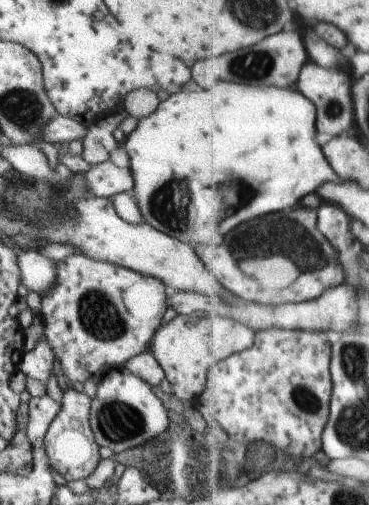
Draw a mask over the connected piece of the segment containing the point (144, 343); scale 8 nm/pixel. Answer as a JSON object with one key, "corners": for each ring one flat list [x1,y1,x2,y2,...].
{"corners":[[75,253,64,257,56,264,56,275,52,285,40,294,41,324,44,327,44,341,28,352,24,352,19,369,25,376,44,383,54,367,54,357,60,361,61,371,67,385,74,381,83,383,91,375,95,380,110,373,112,369,123,369,122,363,135,353,148,351,152,334,159,327,168,303,165,285,155,277,142,275,131,269,112,265,107,261,93,260]]}

